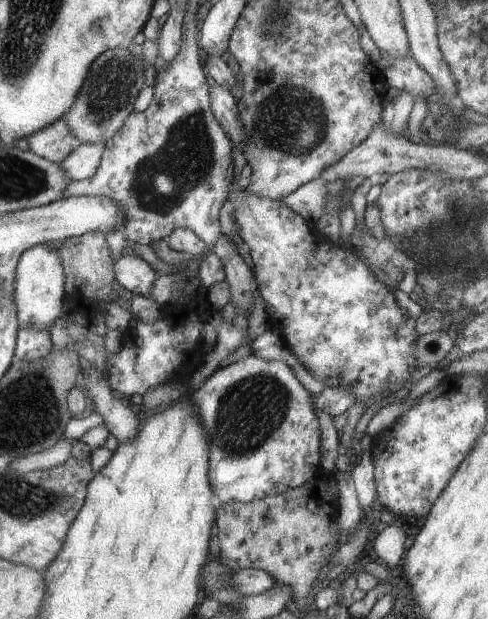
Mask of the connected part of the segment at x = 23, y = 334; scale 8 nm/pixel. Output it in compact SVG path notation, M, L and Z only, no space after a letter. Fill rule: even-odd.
M19 328L13 358L20 362L36 362L36 360L48 358L51 345L51 334L46 330Z

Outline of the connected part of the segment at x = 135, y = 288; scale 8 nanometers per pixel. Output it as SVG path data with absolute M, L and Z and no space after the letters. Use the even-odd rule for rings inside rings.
M128 254L117 258L112 266L112 272L116 274L120 286L128 292L150 298L150 292L154 290L152 284L158 273L142 257Z

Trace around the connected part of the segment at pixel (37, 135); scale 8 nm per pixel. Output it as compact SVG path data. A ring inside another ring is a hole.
M64 118L34 132L27 139L30 142L30 150L36 156L46 158L56 164L64 162L78 144L78 138L74 138L74 134Z

